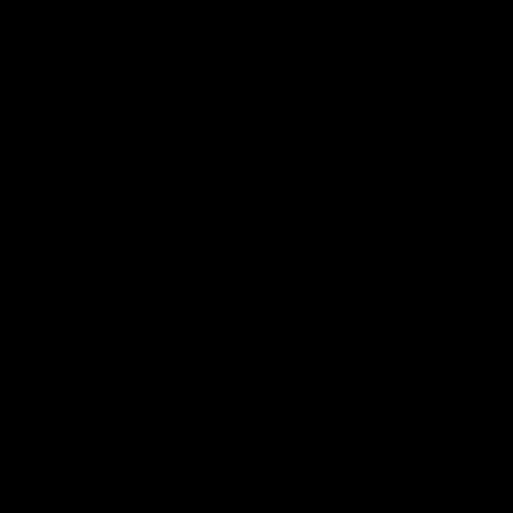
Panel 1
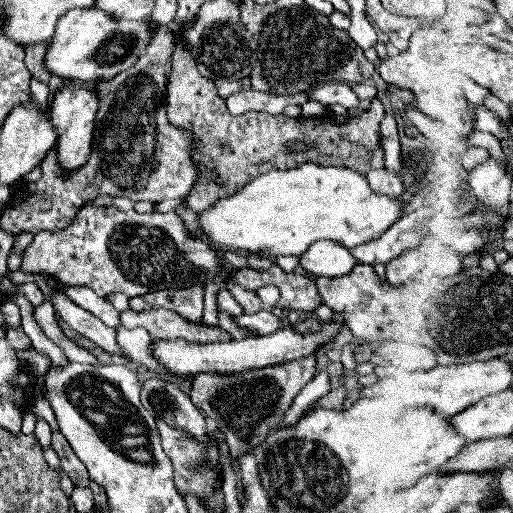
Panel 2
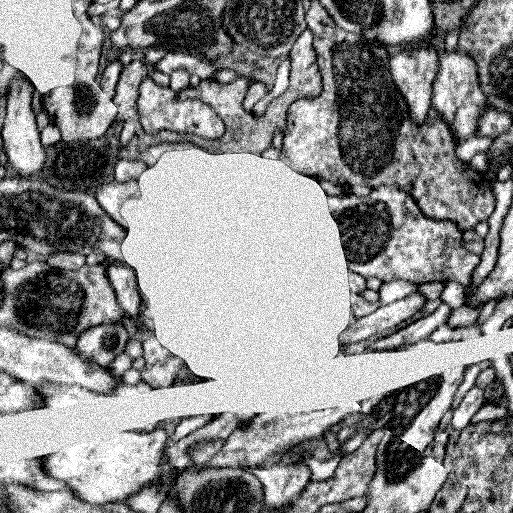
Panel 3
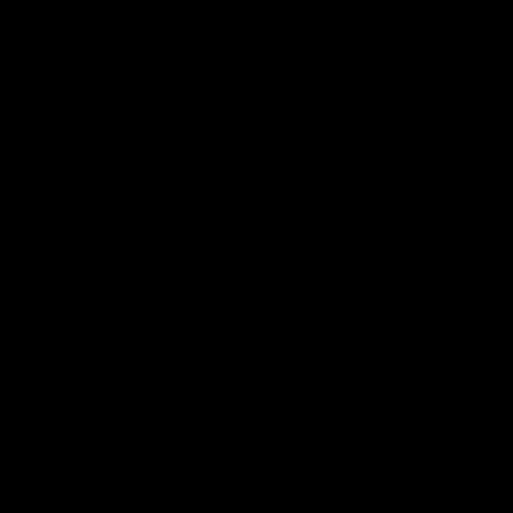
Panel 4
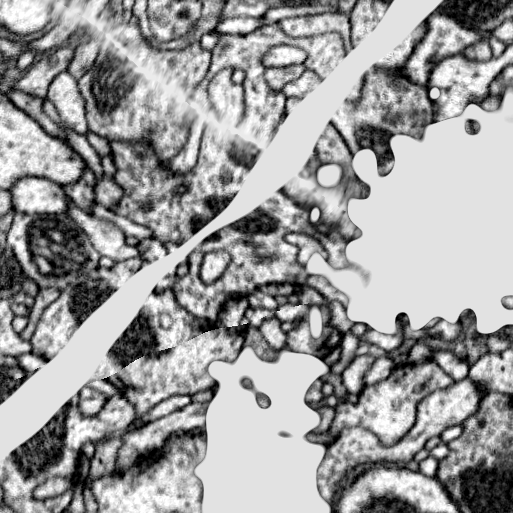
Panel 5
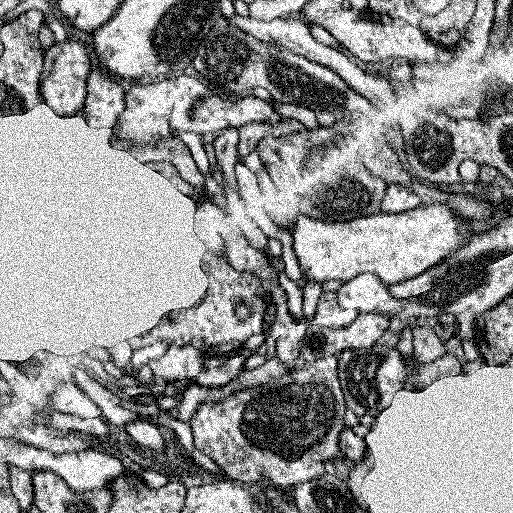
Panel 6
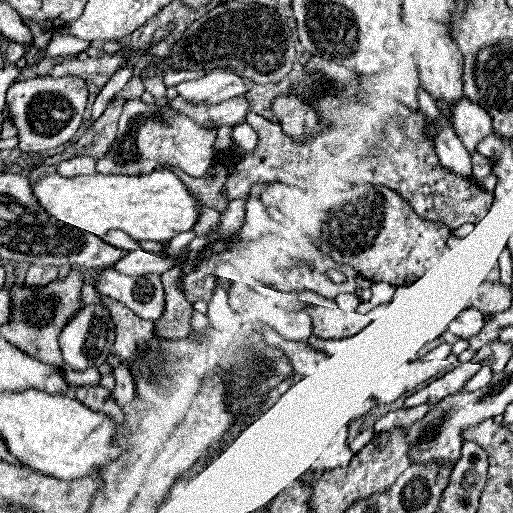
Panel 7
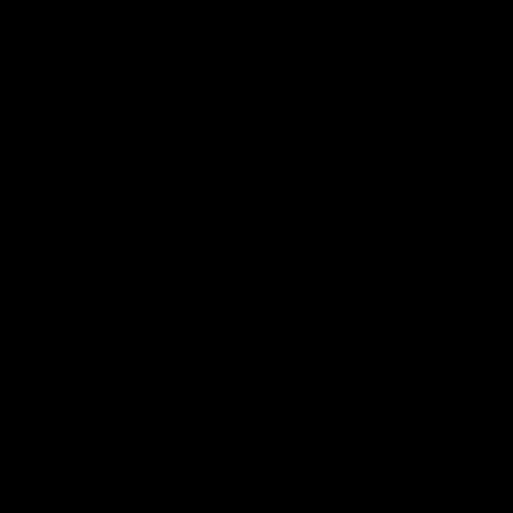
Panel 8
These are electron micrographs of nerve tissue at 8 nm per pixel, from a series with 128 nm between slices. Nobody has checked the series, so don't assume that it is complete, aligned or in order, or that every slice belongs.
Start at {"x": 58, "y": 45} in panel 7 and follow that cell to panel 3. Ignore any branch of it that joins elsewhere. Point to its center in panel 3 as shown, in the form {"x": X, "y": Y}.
{"x": 22, "y": 144}

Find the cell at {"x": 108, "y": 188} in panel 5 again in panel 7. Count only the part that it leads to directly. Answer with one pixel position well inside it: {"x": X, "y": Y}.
{"x": 176, "y": 325}

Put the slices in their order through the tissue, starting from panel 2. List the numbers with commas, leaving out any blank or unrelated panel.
2, 3, 7, 6, 5

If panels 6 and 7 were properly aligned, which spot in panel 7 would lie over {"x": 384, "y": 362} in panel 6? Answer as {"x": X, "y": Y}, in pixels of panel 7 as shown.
{"x": 75, "y": 310}

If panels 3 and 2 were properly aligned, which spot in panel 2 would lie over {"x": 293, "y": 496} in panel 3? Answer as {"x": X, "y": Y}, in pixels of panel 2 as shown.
{"x": 237, "y": 456}

